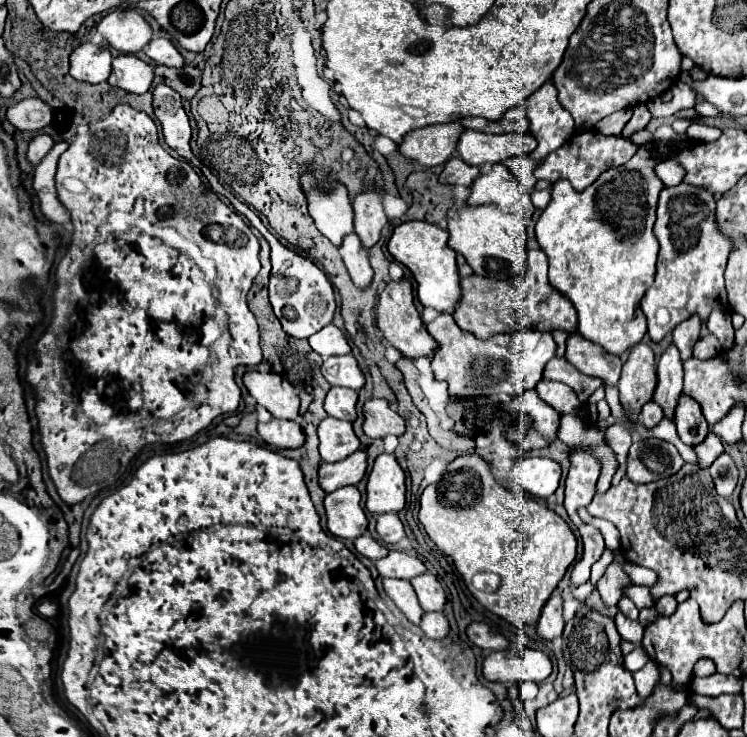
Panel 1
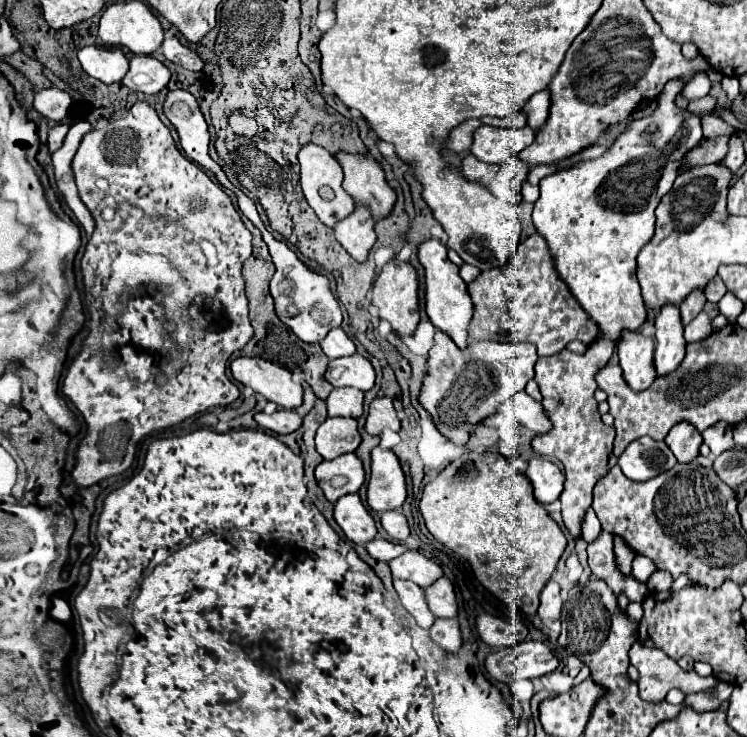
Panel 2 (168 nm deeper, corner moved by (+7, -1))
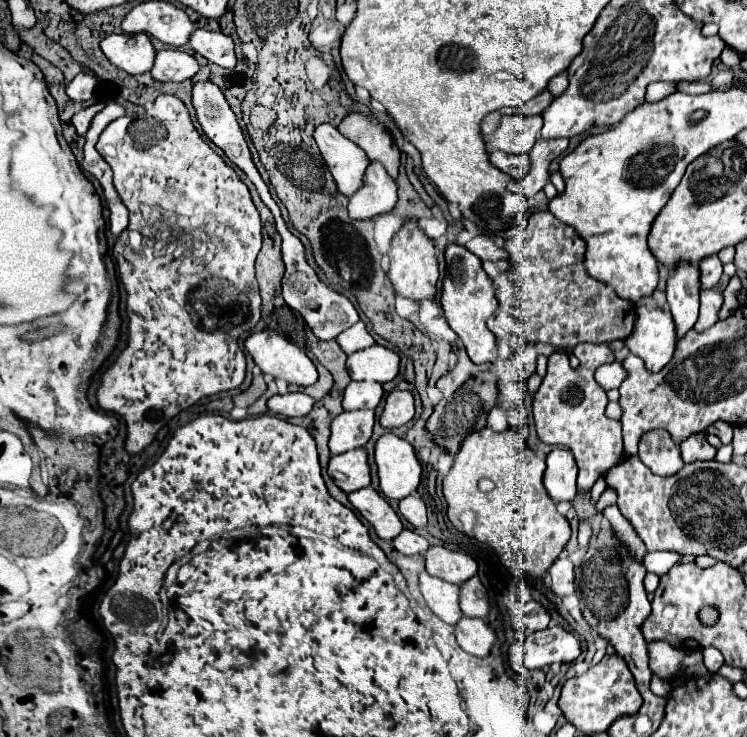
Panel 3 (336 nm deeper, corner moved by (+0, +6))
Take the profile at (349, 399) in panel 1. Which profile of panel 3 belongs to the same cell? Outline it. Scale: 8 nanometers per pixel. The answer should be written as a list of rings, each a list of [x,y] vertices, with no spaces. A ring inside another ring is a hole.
[[[349,382],[343,392],[343,410],[375,408],[383,398],[383,388],[377,382]]]

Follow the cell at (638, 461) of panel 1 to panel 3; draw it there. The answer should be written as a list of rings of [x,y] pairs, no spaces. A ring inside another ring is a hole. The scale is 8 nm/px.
[[[665,430],[645,432],[639,440],[637,456],[641,458],[643,464],[647,464],[647,468],[653,474],[659,474],[659,476],[671,476],[679,472],[683,466],[679,446]]]

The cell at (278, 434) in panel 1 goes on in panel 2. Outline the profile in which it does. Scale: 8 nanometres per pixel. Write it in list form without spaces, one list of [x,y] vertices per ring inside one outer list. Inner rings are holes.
[[[276,409],[270,415],[268,413],[256,413],[254,419],[262,429],[272,431],[272,433],[280,433],[280,435],[296,431],[302,423],[302,417],[292,409]]]

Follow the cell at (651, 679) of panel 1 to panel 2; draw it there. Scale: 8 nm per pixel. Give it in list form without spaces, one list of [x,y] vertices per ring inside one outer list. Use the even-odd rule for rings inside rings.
[[[634,643],[632,649],[630,649],[630,663],[640,671],[638,689],[640,689],[640,697],[644,701],[662,701],[670,689],[680,689],[684,695],[690,695],[690,693],[698,693],[698,691],[704,691],[704,689],[710,689],[710,687],[718,685],[716,677],[712,677],[712,675],[710,677],[700,677],[696,671],[680,669],[678,663],[674,659],[670,659],[658,647],[646,647],[646,645]]]

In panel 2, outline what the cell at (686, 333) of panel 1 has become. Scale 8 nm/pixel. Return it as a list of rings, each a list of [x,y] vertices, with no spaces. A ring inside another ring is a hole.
[[[694,291],[694,293],[690,293],[690,295],[682,301],[682,305],[680,305],[682,323],[688,325],[688,323],[690,323],[690,321],[700,313],[700,311],[702,311],[704,303],[706,303],[706,297],[704,297],[702,291]]]

